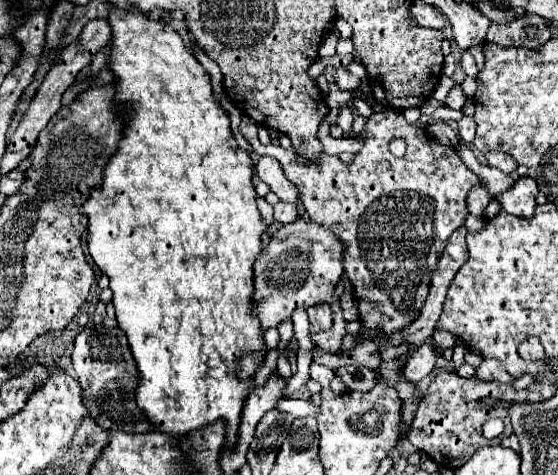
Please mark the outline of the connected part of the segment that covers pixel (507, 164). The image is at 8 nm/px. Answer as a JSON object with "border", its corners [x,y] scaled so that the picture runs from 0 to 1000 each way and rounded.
{"border":[[[891,316],[876,320],[876,324],[873,324],[873,337],[876,337],[880,349],[887,349],[887,354],[909,362],[909,366],[916,366],[916,362],[927,354],[927,345],[919,341],[919,333],[916,333],[912,324],[901,324],[901,320],[891,320]]]}

